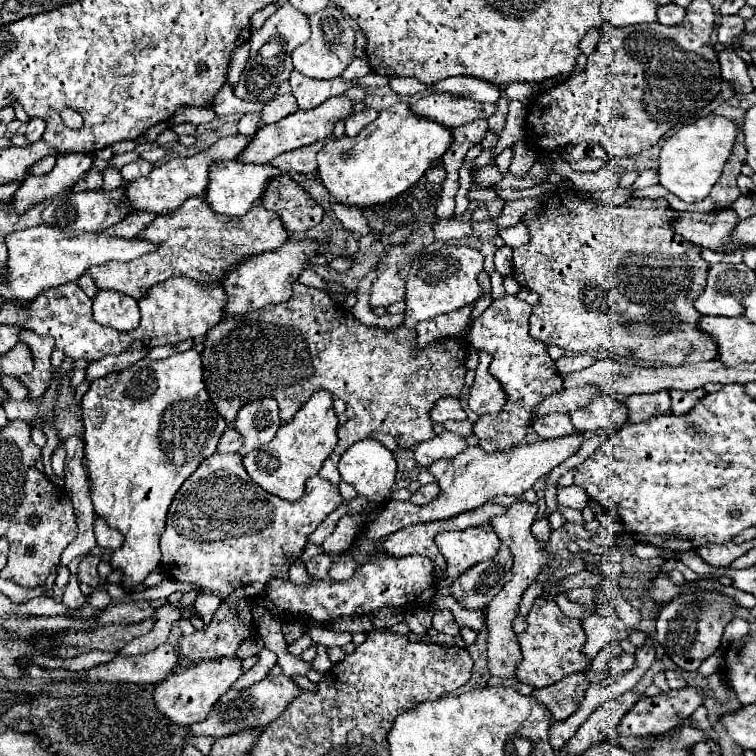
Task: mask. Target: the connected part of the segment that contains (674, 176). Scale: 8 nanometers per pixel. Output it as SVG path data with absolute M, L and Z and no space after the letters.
M721 115L701 117L695 123L679 129L661 147L661 157L659 157L661 185L685 203L695 203L705 199L711 193L717 179L721 177L723 165L731 155L731 147L739 131L741 129L733 121Z

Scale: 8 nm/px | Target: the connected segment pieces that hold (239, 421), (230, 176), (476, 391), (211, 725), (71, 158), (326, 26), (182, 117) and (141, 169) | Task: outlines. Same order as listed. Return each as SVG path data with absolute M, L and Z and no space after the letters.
M257 399L241 407L233 423L233 427L243 435L243 447L239 449L241 457L269 443L275 437L279 425L281 419L277 415L275 399Z
M219 161L211 167L209 173L209 189L207 189L207 203L221 213L229 217L243 217L255 201L259 201L267 189L267 183L277 179L281 175L279 169L271 165L259 165L259 163L243 163L243 161Z
M479 351L479 367L475 371L475 383L469 395L469 409L477 415L485 413L499 413L507 403L507 395L499 381L489 373L491 355Z
M277 675L277 677L265 677L263 681L251 685L249 689L237 691L237 689L229 689L223 699L219 699L219 703L215 703L211 715L203 721L203 723L195 723L193 725L193 733L199 735L211 735L215 739L231 735L235 731L247 729L247 727L265 727L267 723L271 723L273 719L277 719L281 715L281 711L295 699L295 695L301 693L301 687L285 675Z
M63 153L57 157L57 163L51 173L43 177L27 177L15 197L7 201L17 213L25 213L33 205L51 199L53 195L69 189L91 169L91 155L87 153Z
M325 7L323 11L309 17L311 39L293 51L293 67L311 79L333 79L339 77L345 67L355 59L355 31L343 13L335 7Z
M181 107L175 111L175 115L169 119L169 125L179 125L179 123L209 123L215 117L215 111L209 107Z
M133 161L133 163L129 163L129 165L125 165L123 169L121 169L121 177L123 177L123 181L127 181L127 183L131 183L133 179L139 179L139 177L145 177L145 175L149 175L149 171L153 169L153 165L151 163L147 163L147 161Z

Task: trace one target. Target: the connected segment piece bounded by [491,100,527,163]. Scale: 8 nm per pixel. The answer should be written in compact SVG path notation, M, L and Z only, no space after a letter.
M510 100L508 104L508 115L505 127L499 136L495 147L494 157L491 163L495 163L495 158L507 147L512 146L515 141L519 141L526 136L525 120L527 108L521 102Z

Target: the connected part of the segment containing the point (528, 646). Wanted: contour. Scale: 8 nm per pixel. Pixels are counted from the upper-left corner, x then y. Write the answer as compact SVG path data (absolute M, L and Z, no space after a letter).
M535 599L527 615L527 629L517 635L517 641L523 653L523 661L517 667L517 679L535 689L553 685L569 673L585 671L589 665L589 659L581 653L581 647L585 645L585 631L579 619L565 617L553 601Z

